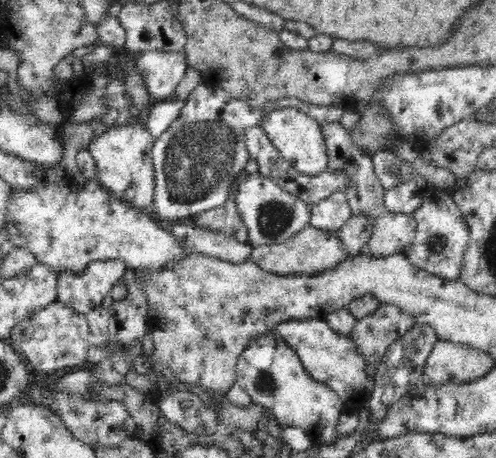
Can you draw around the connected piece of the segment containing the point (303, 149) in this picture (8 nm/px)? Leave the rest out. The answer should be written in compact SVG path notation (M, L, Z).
M294 107L274 109L266 113L266 116L270 116L270 118L266 120L263 129L268 133L274 146L295 169L307 175L317 175L328 168L329 156L321 124Z

